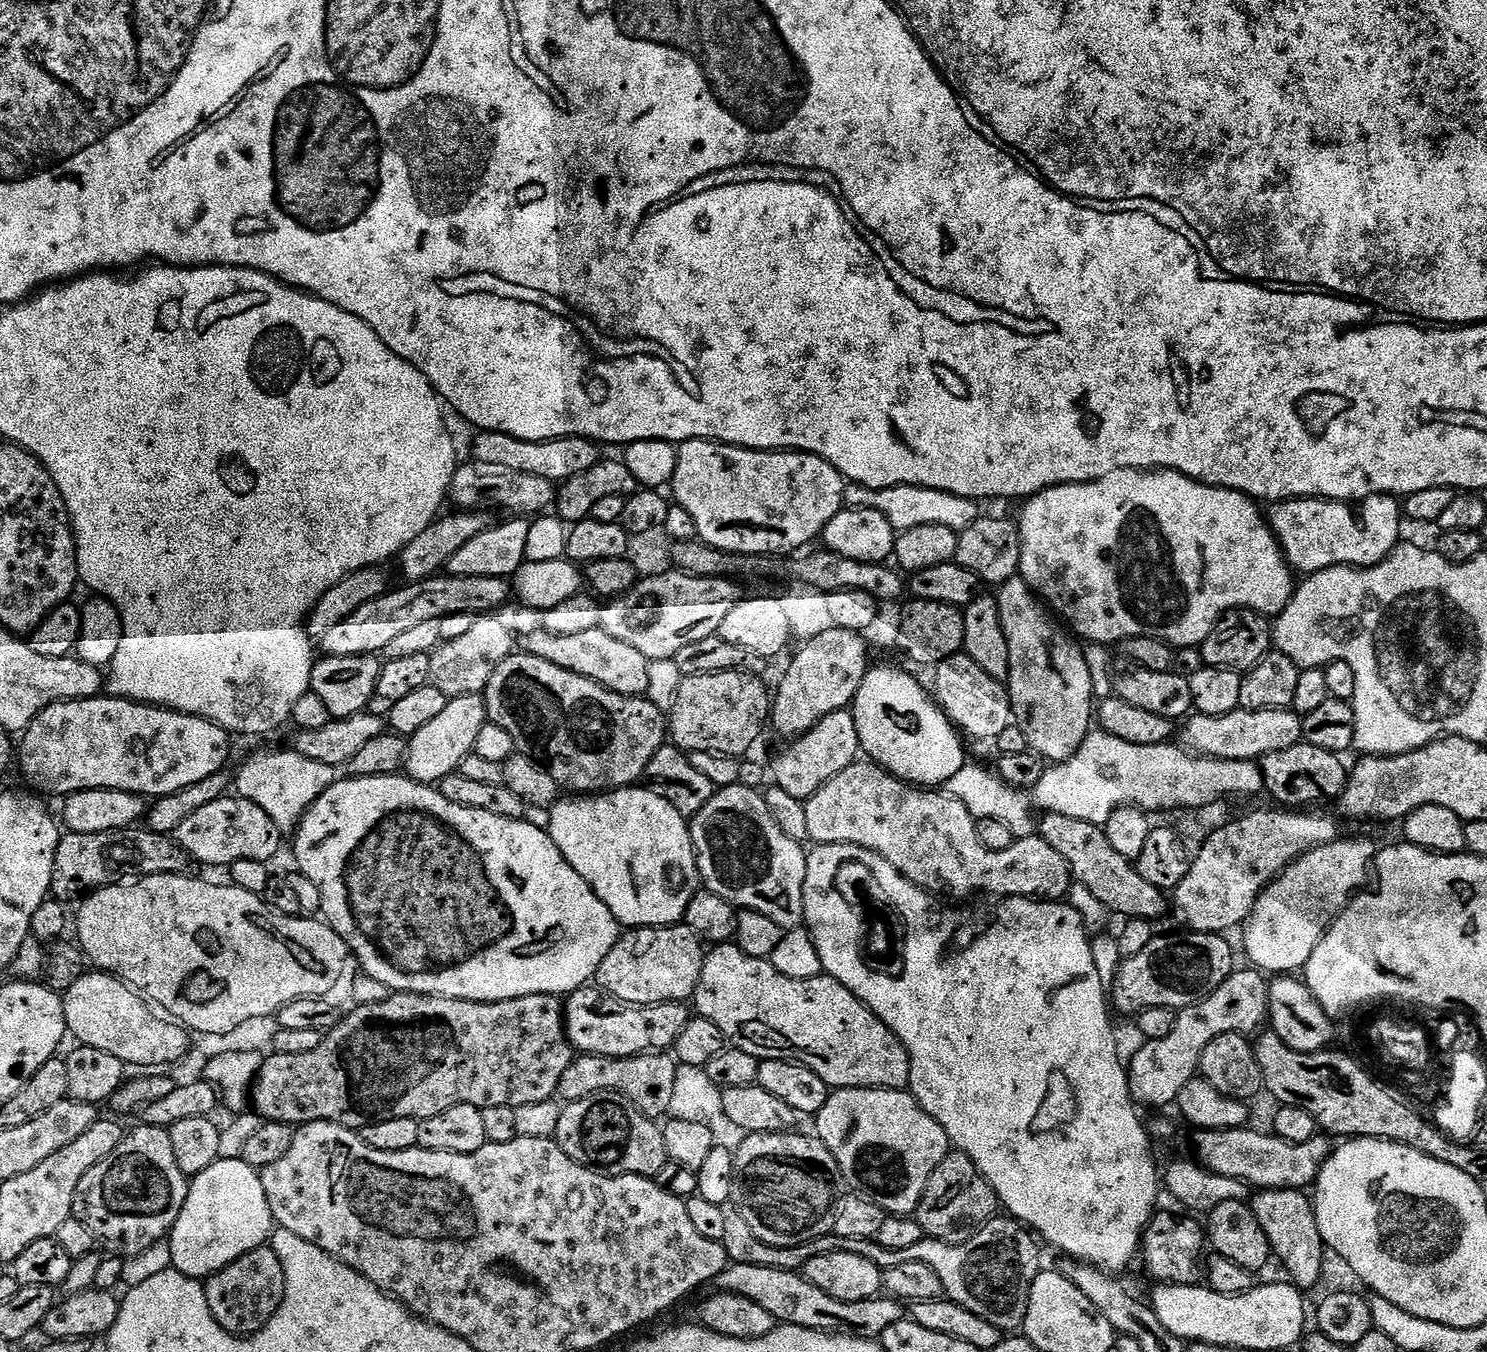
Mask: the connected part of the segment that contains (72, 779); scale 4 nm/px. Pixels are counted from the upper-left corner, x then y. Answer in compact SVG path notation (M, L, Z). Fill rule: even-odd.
M101 694L91 696L88 700L61 700L60 703L52 704L46 710L38 713L30 722L30 726L24 729L18 740L18 768L20 764L20 772L24 775L25 782L29 784L27 787L33 793L43 794L45 797L67 798L73 796L75 792L109 788L119 792L133 792L138 797L159 798L186 790L186 786L194 786L194 782L202 782L202 778L210 778L216 772L225 771L224 763L228 760L228 736L230 737L229 729L220 728L209 720L203 720L197 716L187 716L184 712L173 712L170 708L158 708L154 704L137 704L135 700L121 700L119 696Z

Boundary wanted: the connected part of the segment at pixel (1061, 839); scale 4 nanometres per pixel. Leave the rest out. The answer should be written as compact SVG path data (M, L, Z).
M1045 812L1038 820L1038 835L1046 842L1050 842L1050 846L1054 846L1054 850L1066 860L1066 866L1072 871L1073 881L1086 886L1086 889L1090 890L1094 897L1098 898L1098 901L1108 908L1109 913L1116 915L1117 912L1120 918L1153 922L1159 921L1159 916L1164 916L1167 912L1169 915L1170 900L1165 889L1150 886L1150 882L1146 882L1146 878L1142 878L1142 874L1138 874L1135 863L1122 858L1122 854L1118 854L1118 850L1114 850L1114 846L1110 846L1110 838L1106 838L1101 825L1082 822L1082 818L1066 818L1062 814Z

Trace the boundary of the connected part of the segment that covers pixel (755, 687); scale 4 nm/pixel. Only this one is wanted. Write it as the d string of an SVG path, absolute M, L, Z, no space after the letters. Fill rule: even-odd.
M739 670L686 676L668 714L671 743L687 753L706 750L737 758L747 755L770 720L772 696L764 682Z

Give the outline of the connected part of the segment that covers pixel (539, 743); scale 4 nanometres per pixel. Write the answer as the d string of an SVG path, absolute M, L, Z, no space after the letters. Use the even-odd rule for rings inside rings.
M523 650L508 656L506 662L502 662L502 666L498 666L494 670L494 674L490 677L490 682L482 695L489 721L502 726L502 730L508 731L510 738L514 738L516 751L525 752L527 756L533 756L538 763L546 765L550 774L554 774L554 782L558 782L561 789L572 794L599 794L617 788L633 787L643 777L646 766L650 766L650 758L654 758L654 754L658 754L658 750L665 747L666 744L666 713L658 710L658 706L654 706L654 702L650 702L644 696L623 696L617 692L611 692L608 688L604 688L598 682L594 682L582 674L562 670L562 666L554 666L554 662L546 662L546 658L531 656Z

